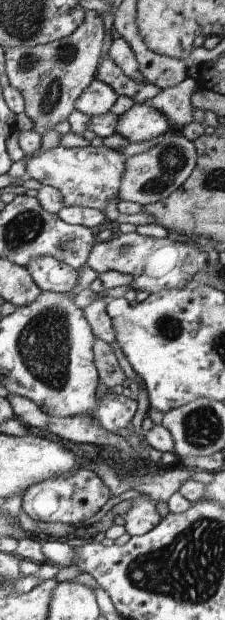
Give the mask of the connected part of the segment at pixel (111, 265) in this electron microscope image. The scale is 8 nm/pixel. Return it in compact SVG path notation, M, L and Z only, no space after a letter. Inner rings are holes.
M137 232L121 234L117 239L112 238L107 242L94 243L93 249L89 252L85 266L91 267L99 274L115 270L130 275L135 291L149 291L159 293L163 291L183 289L187 287L188 281L205 266L208 265L207 255L199 251L197 247L171 241L166 238L150 238L142 236ZM121 246L127 249L122 252Z

